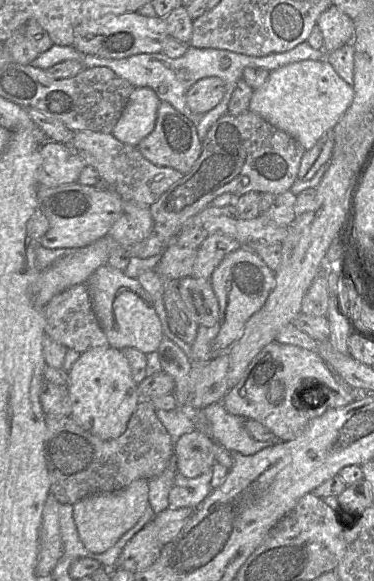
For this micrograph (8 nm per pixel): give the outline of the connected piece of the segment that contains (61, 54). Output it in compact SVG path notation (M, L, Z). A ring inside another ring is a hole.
M305 41L290 51L270 54L262 57L234 53L222 49L195 48L189 46L186 53L176 59L166 56L164 53L143 53L125 58L113 59L84 54L72 46L60 46L53 44L46 52L40 54L31 65L36 68L47 70L48 68L67 60L76 60L85 68L107 67L117 76L128 81L134 88L149 87L153 89L161 101L166 101L174 106L179 112L189 118L197 128L198 137L203 141L212 125L222 116L228 114L228 107L232 93L240 79L243 78L245 68L264 68L274 71L288 64L303 60L321 60L325 58L324 50L313 49L308 41ZM206 77L219 77L225 85L225 94L221 102L206 114L194 113L186 102L187 92L198 80Z

